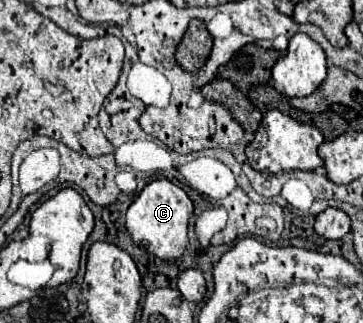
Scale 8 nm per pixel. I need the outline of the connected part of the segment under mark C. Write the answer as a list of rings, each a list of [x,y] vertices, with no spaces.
[[[155,179],[151,181],[141,195],[131,203],[131,207],[125,213],[125,227],[131,235],[131,239],[141,245],[147,243],[145,249],[159,257],[159,259],[179,259],[187,249],[187,225],[193,215],[193,203],[189,195],[173,185],[169,179]]]

